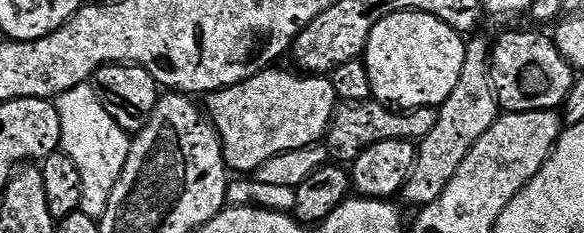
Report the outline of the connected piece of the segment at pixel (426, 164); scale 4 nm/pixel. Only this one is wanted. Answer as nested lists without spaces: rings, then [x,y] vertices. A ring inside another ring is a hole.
[[[472,39],[467,41],[458,86],[454,86],[450,98],[446,98],[446,102],[439,105],[439,110],[438,122],[434,130],[430,130],[427,138],[419,141],[414,170],[410,172],[410,178],[406,178],[404,189],[398,193],[399,199],[413,204],[413,209],[416,210],[442,198],[442,190],[450,186],[454,170],[462,166],[462,158],[470,154],[474,142],[478,142],[478,138],[482,138],[482,134],[486,134],[486,130],[490,130],[490,126],[494,126],[494,122],[501,115],[502,109],[492,88],[489,41]]]

